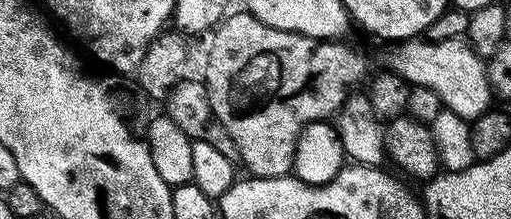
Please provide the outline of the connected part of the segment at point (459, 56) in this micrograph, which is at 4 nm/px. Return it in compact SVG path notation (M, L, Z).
M449 39L435 43L406 41L391 47L394 48L390 51L389 70L414 87L427 87L435 91L442 98L442 106L445 110L469 121L479 119L483 113L491 110L492 92L486 64L482 56L470 48L469 42L462 39Z

